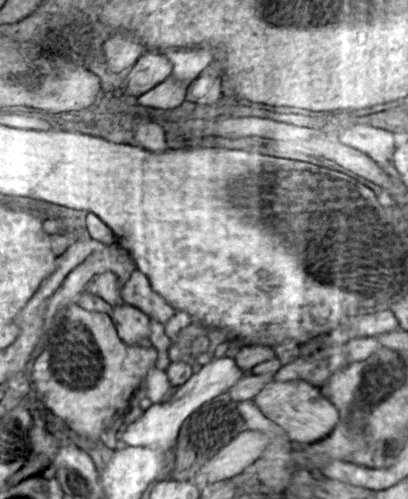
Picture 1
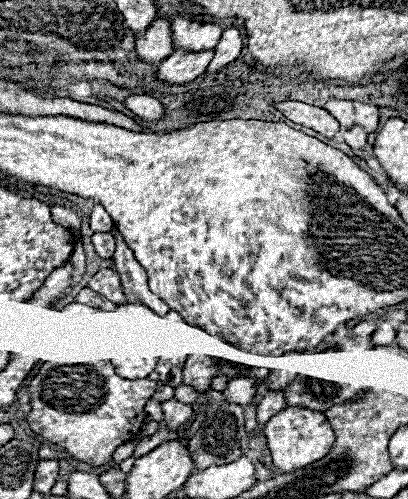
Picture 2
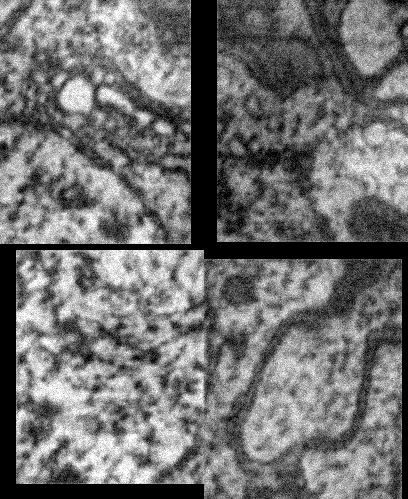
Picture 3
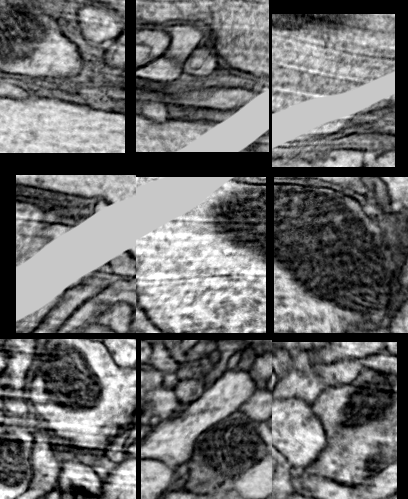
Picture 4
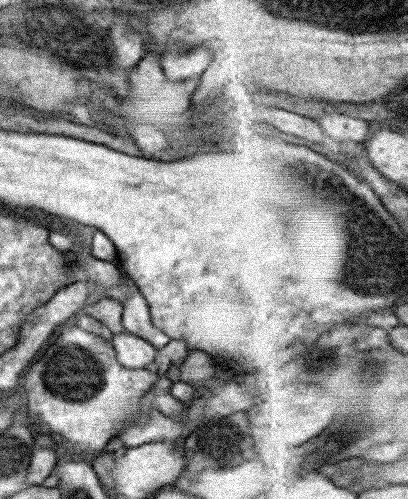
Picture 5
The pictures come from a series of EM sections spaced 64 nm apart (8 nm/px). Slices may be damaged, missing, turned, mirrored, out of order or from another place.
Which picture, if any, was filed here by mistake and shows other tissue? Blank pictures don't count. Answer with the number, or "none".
3

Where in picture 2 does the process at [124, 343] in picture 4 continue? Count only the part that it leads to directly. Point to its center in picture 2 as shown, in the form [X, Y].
[136, 362]

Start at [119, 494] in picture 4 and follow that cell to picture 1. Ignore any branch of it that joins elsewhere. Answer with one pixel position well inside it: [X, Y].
[123, 482]

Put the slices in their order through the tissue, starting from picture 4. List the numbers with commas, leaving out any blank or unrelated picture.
4, 1, 5, 2

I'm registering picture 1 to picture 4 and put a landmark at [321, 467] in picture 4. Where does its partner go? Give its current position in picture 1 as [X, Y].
[333, 446]

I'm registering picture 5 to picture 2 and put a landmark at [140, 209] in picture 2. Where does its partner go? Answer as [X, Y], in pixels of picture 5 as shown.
[147, 241]

